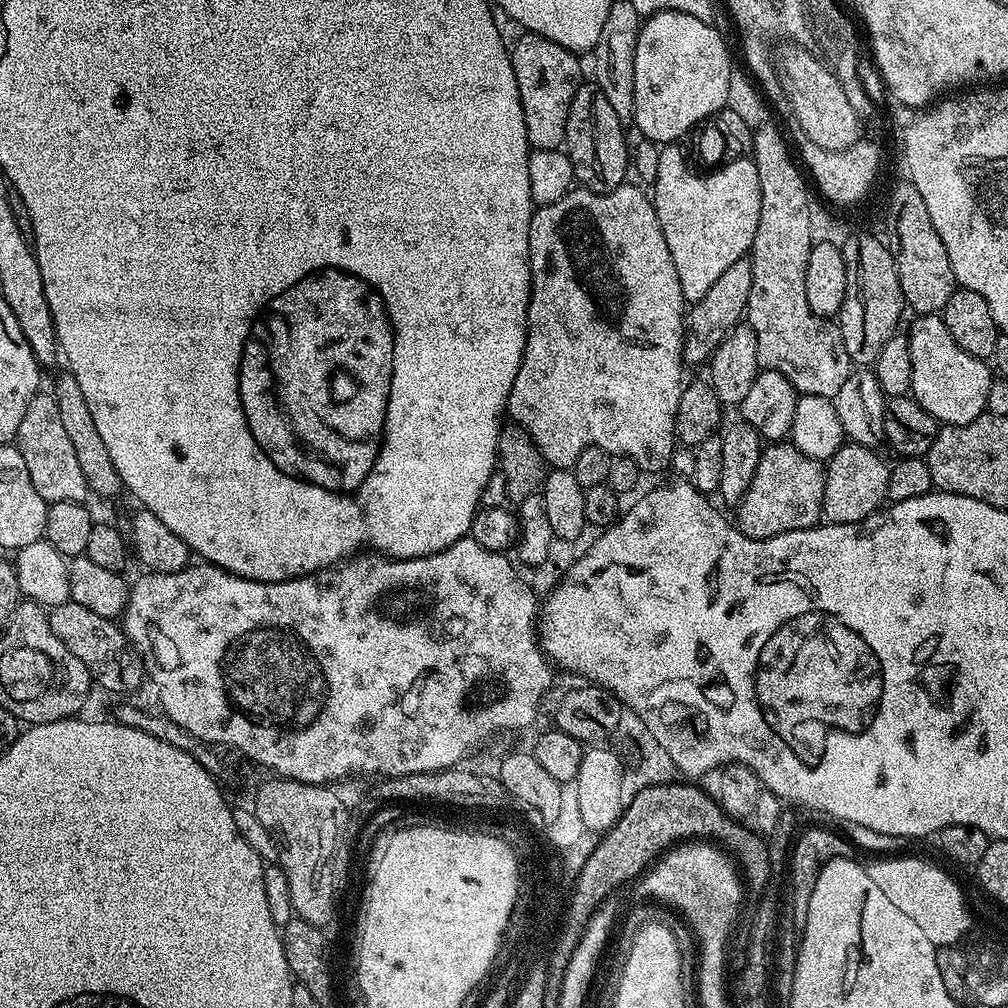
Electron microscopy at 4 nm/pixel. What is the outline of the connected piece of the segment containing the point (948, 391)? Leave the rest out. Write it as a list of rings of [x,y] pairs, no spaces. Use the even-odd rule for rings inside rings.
[[[917,315],[915,319],[912,329],[906,332],[912,367],[912,399],[917,400],[922,410],[926,410],[926,414],[933,416],[941,425],[969,424],[985,415],[994,379],[989,361],[966,354],[966,350],[954,342],[950,330],[946,330],[943,315]]]

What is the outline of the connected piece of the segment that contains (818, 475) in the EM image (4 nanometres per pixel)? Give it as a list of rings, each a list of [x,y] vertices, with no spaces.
[[[772,442],[763,449],[753,481],[735,509],[735,523],[740,532],[755,540],[774,538],[790,530],[814,528],[821,523],[824,510],[824,468],[821,461],[804,456],[791,442]]]

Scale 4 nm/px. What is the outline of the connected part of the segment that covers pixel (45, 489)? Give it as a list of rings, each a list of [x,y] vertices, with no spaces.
[[[38,394],[26,406],[26,415],[22,418],[22,426],[18,426],[18,434],[14,441],[22,458],[26,458],[26,466],[30,469],[30,479],[38,489],[38,494],[48,505],[54,502],[85,503],[90,496],[86,478],[82,474],[82,466],[78,466],[78,457],[74,454],[74,446],[62,423],[62,414],[58,414],[58,402],[55,395]]]

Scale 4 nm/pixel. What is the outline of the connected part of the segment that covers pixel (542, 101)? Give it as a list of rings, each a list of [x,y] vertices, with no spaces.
[[[525,31],[524,36],[518,38],[518,46],[514,46],[510,51],[514,66],[514,78],[518,82],[518,94],[524,111],[529,145],[533,149],[541,148],[542,150],[560,148],[566,134],[566,118],[570,114],[570,102],[574,102],[574,94],[582,83],[580,64],[576,61],[579,60],[577,53],[558,46],[558,42],[550,42],[550,38],[542,38],[530,31]]]

